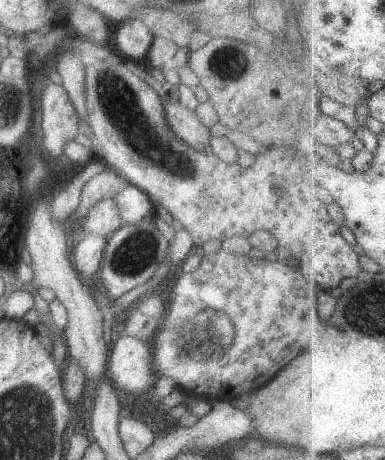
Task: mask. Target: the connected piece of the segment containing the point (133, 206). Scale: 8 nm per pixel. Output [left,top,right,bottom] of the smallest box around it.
[113,183,151,224]

